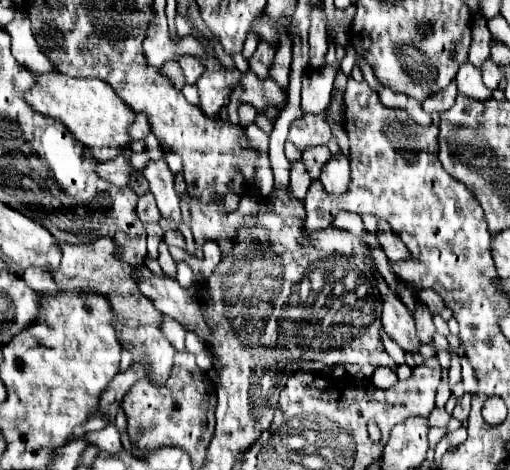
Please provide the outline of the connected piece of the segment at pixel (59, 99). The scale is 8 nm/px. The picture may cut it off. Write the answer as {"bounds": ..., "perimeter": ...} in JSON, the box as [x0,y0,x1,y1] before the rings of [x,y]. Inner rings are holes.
{"bounds":[26,74,136,162],"perimeter":[[[42,74],[38,76],[38,84],[30,92],[26,92],[26,100],[36,112],[60,120],[80,144],[92,148],[98,162],[114,160],[130,144],[128,128],[132,126],[136,112],[126,102],[122,102],[114,88],[110,88],[110,84],[106,84],[104,80]]]}

